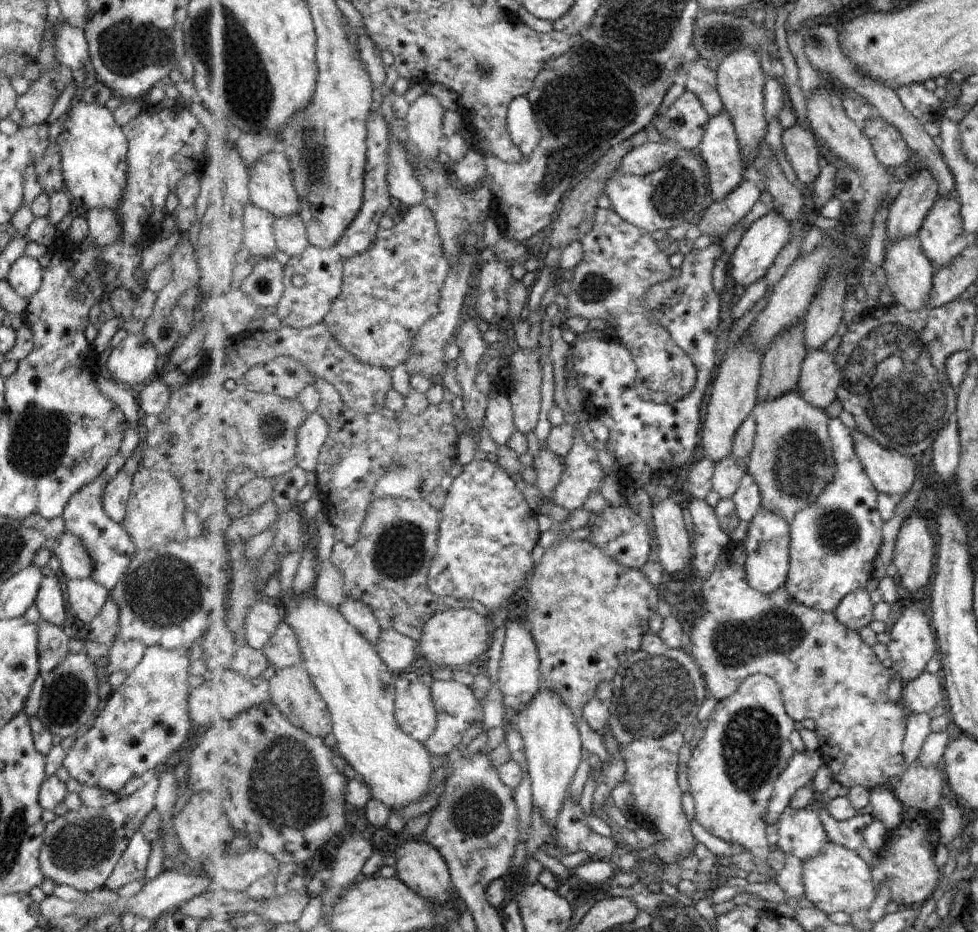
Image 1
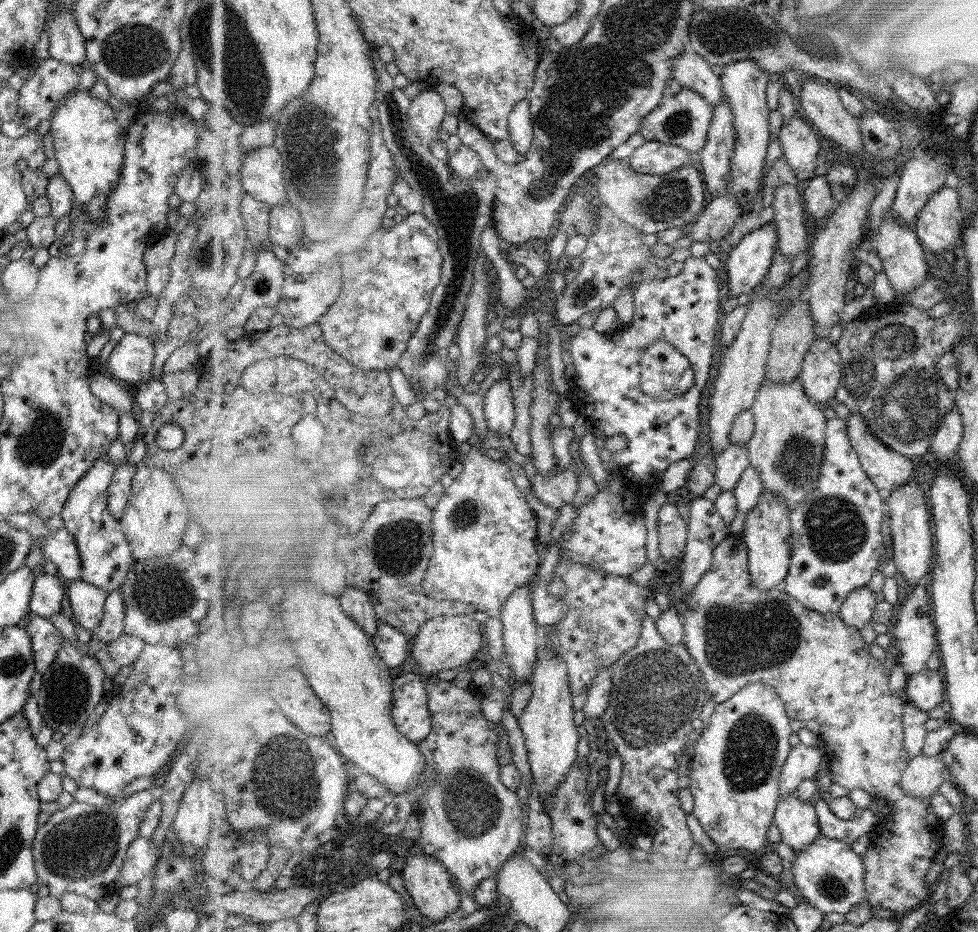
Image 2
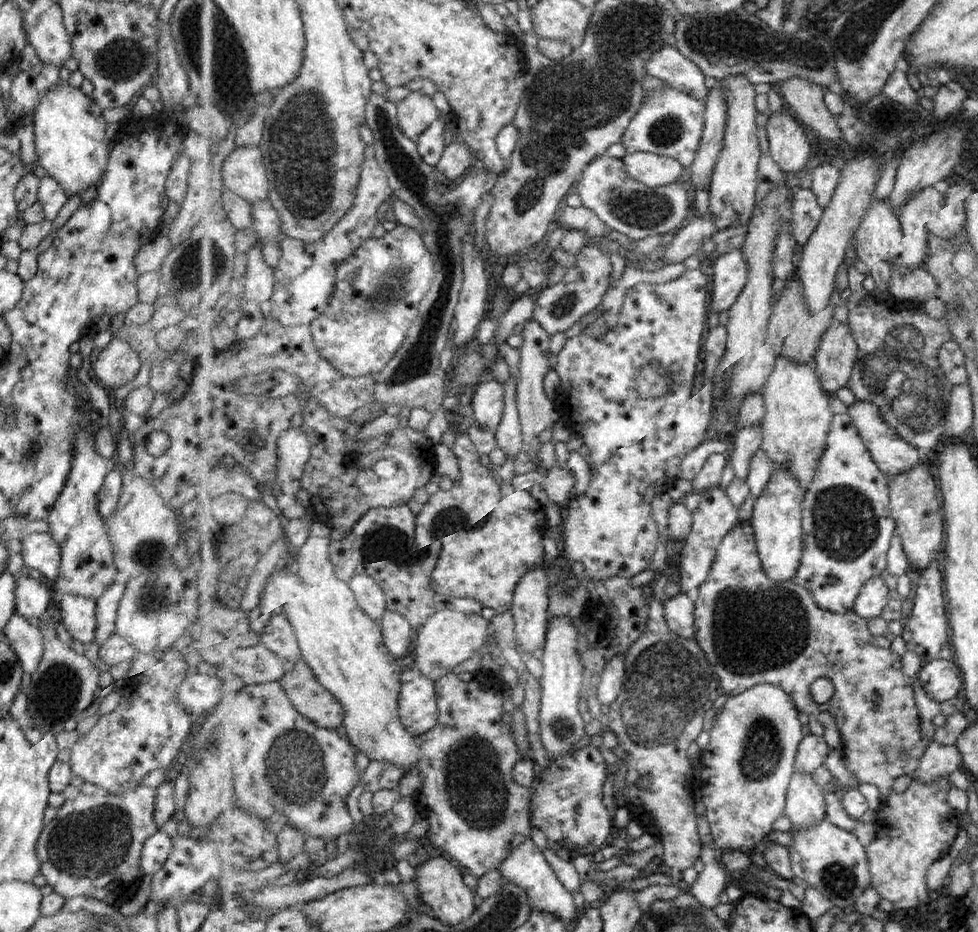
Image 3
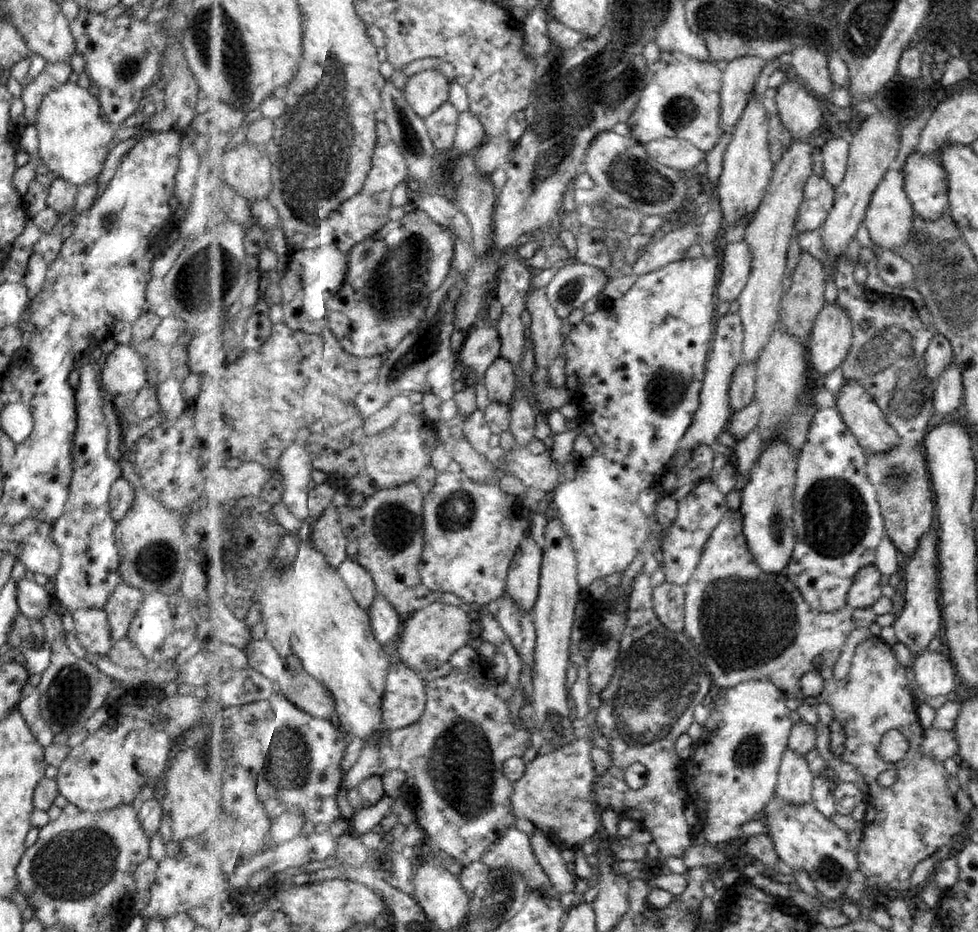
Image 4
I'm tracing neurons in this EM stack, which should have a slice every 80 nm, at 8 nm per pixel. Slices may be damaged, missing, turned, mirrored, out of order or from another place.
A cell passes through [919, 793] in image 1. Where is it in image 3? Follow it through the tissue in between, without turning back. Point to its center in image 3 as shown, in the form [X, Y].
[939, 761]

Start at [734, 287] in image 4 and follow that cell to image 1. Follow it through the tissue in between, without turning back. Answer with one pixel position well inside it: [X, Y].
[759, 247]

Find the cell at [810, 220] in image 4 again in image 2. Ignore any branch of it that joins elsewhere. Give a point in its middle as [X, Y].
[819, 202]

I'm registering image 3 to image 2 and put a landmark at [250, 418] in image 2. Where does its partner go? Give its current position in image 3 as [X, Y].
[239, 424]

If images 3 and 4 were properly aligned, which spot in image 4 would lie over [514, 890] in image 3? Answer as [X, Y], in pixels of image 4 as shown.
[505, 882]

